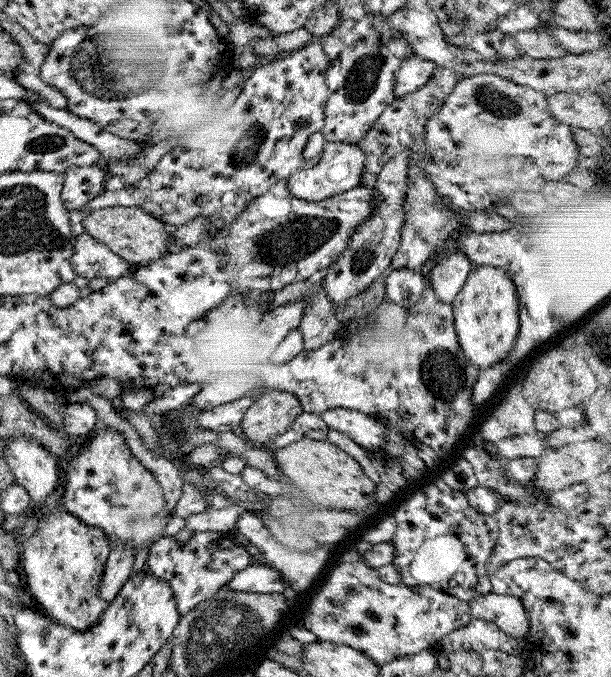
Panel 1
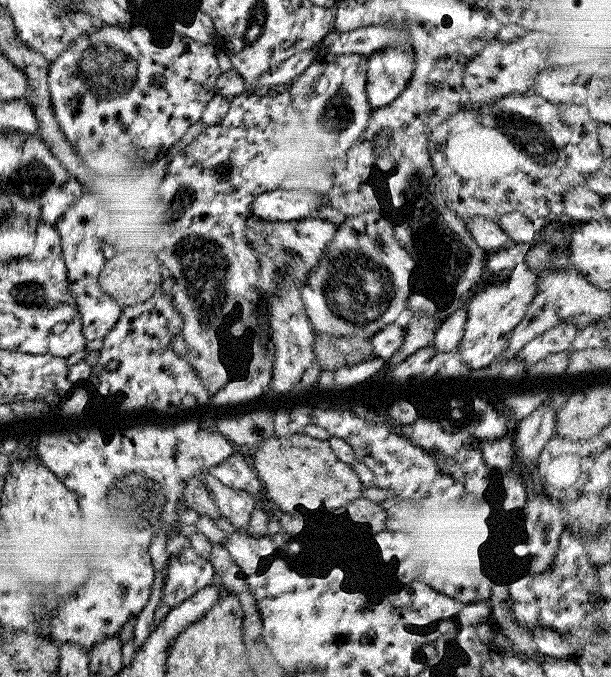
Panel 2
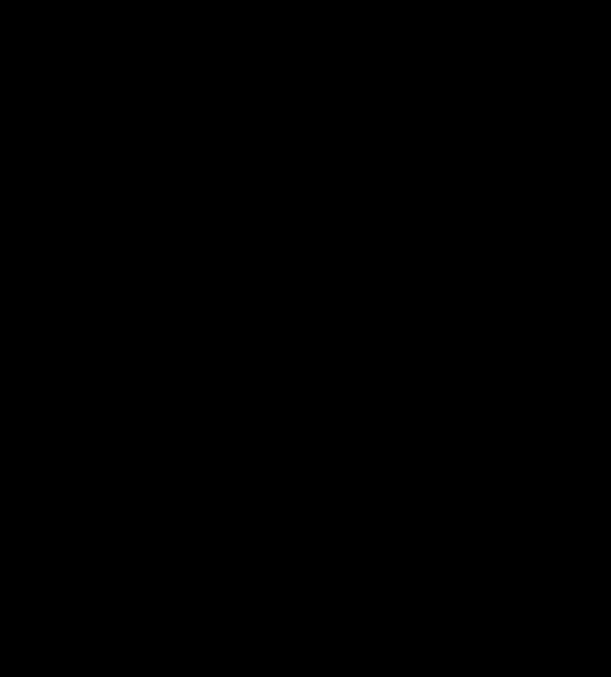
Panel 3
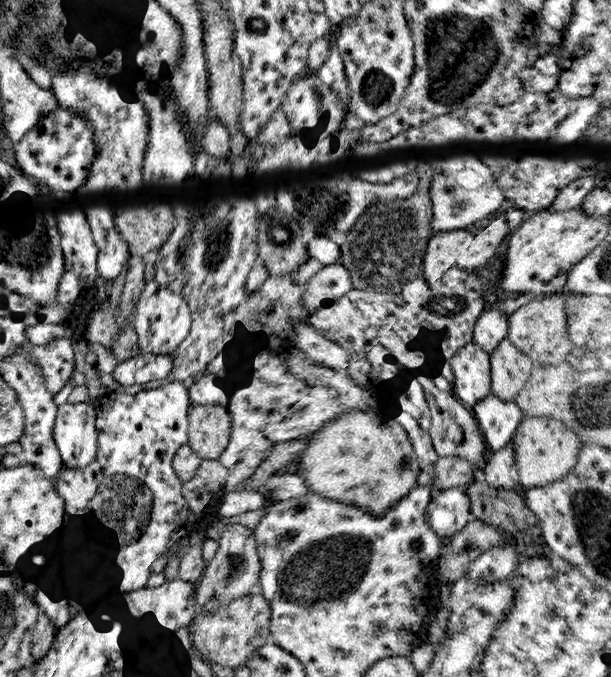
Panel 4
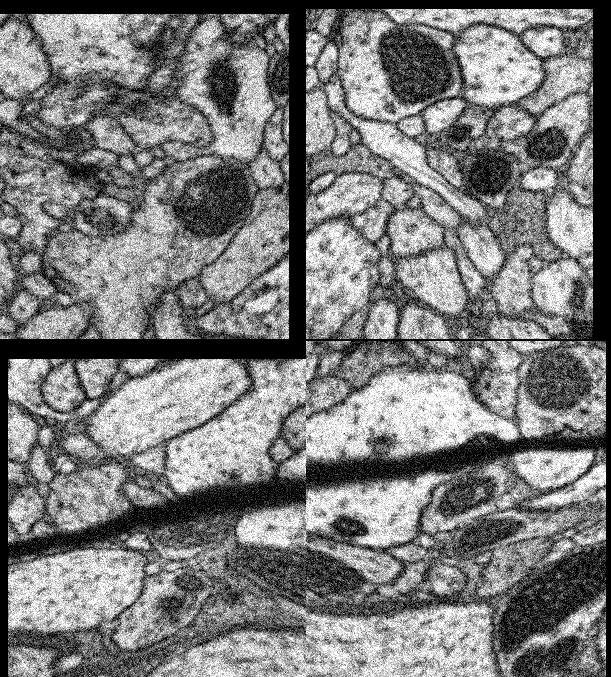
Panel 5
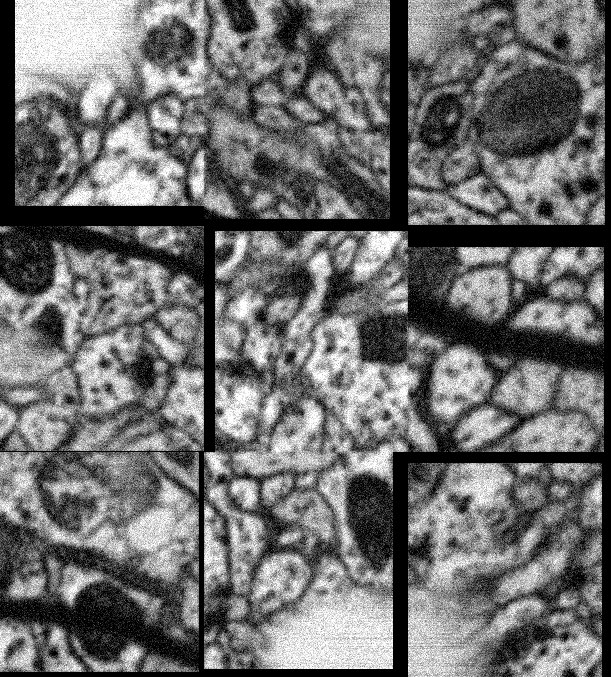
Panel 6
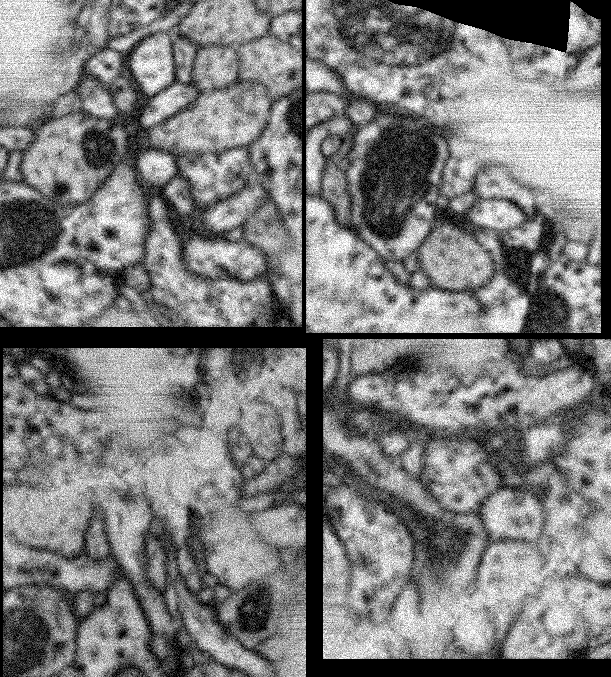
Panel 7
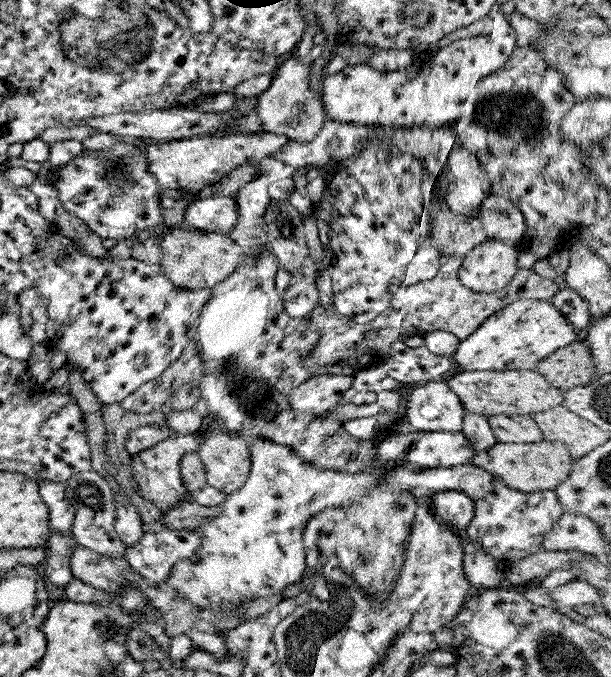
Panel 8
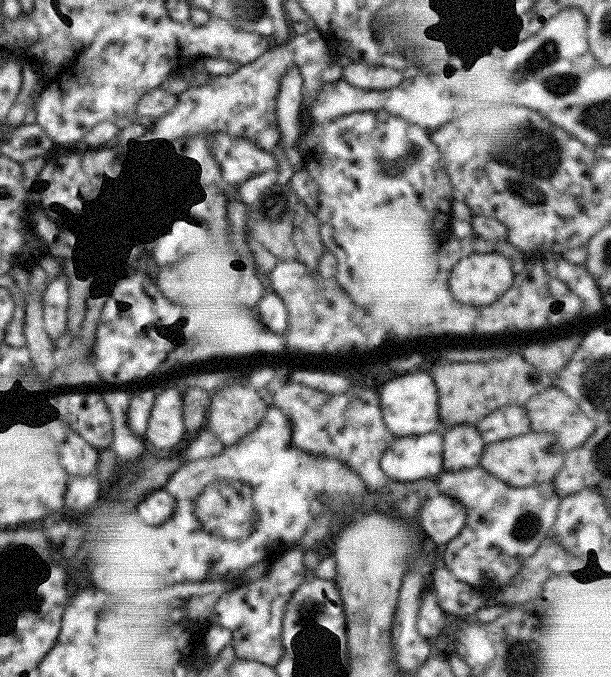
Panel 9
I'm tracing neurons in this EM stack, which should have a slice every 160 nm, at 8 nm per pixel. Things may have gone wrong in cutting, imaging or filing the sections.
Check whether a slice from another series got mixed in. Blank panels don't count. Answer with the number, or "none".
5

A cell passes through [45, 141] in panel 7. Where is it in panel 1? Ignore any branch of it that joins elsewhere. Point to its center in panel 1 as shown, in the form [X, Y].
[329, 477]

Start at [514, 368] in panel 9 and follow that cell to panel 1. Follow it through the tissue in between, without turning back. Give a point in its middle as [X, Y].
[564, 380]

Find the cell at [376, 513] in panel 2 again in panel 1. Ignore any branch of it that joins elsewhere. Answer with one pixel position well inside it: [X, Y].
[325, 527]

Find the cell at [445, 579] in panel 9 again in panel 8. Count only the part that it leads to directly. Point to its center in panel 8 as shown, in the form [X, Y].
[485, 574]

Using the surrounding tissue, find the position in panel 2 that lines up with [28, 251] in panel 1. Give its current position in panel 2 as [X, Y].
[42, 320]

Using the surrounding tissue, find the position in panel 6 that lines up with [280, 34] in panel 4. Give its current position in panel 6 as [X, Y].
[260, 36]

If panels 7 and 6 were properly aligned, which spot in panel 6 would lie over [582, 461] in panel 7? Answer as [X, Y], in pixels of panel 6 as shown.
[358, 386]

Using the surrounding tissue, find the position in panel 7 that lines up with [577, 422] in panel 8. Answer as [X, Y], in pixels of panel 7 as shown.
[277, 55]

